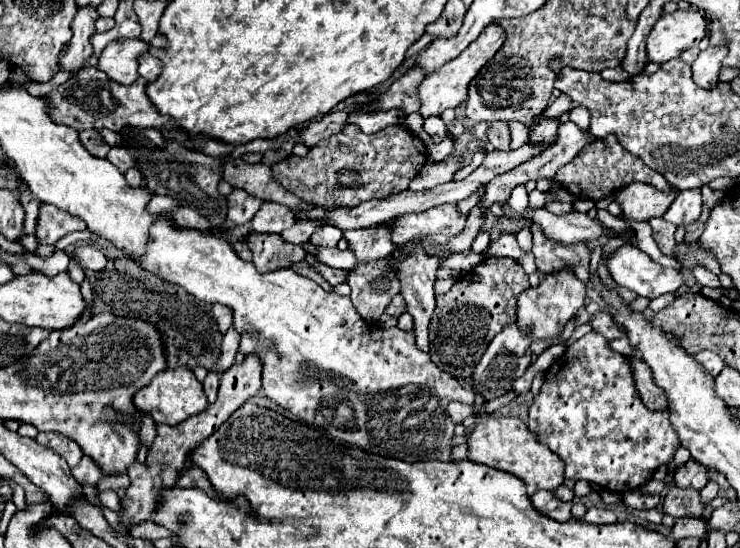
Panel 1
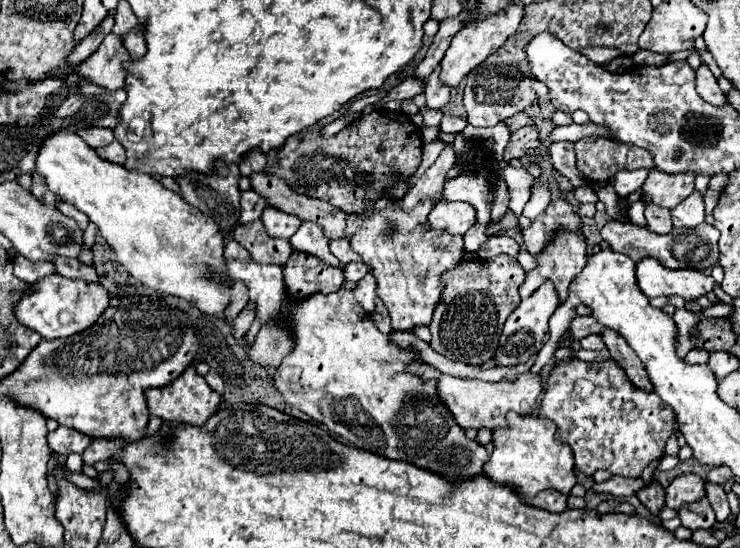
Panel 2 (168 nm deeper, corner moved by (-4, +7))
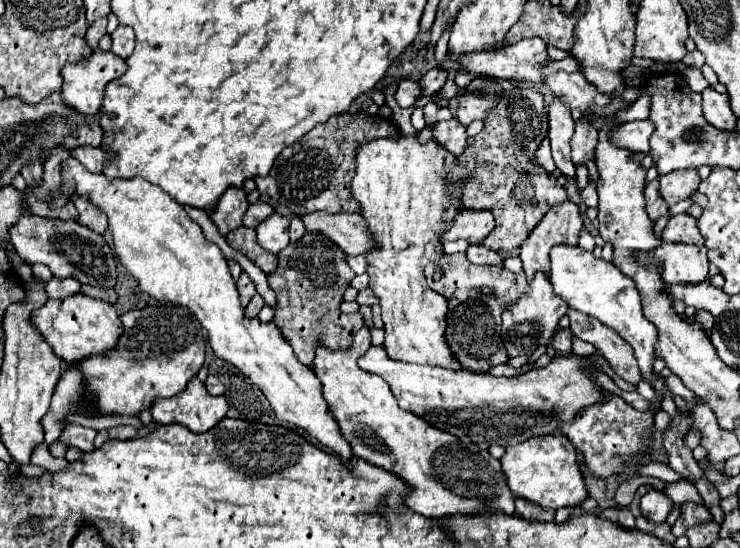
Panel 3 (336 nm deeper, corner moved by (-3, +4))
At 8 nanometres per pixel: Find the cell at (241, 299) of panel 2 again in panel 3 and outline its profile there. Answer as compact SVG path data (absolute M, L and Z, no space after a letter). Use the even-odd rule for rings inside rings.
M242 273L236 281L238 285L238 291L240 291L240 301L242 301L242 307L246 307L250 303L250 299L256 295L256 289L254 289L254 283L250 281L250 277L246 273Z

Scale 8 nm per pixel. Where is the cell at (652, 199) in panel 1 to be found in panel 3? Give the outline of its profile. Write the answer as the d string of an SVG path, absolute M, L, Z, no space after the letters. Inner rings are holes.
M696 169L672 171L660 177L660 193L668 205L688 199L700 185L700 175Z

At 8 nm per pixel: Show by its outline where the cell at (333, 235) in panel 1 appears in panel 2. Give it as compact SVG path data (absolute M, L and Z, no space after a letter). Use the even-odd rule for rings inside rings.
M333 238L329 242L331 252L341 260L341 264L349 264L349 262L359 262L359 254L355 254L349 248L349 238Z

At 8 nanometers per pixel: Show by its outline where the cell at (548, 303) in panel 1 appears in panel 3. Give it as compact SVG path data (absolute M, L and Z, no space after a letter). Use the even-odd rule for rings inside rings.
M570 199L564 203L554 205L542 221L532 229L526 241L520 247L520 259L524 263L524 273L528 281L534 277L536 271L548 273L550 269L550 247L558 243L578 243L578 233L582 229L582 217L576 203Z

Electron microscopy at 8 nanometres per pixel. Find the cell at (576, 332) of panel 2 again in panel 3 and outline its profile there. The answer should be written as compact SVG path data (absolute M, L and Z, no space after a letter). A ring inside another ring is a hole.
M568 329L558 331L558 333L554 335L554 339L552 339L552 349L554 349L556 353L568 355L568 353L572 351L572 331L568 331Z

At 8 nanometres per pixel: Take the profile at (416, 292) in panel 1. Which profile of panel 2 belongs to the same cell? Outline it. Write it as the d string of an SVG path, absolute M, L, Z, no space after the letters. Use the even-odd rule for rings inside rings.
M303 222L301 228L291 236L291 246L299 252L317 256L319 260L323 260L331 266L341 266L341 260L331 254L329 246L327 246L327 236L323 234L323 228L319 228L319 224Z

